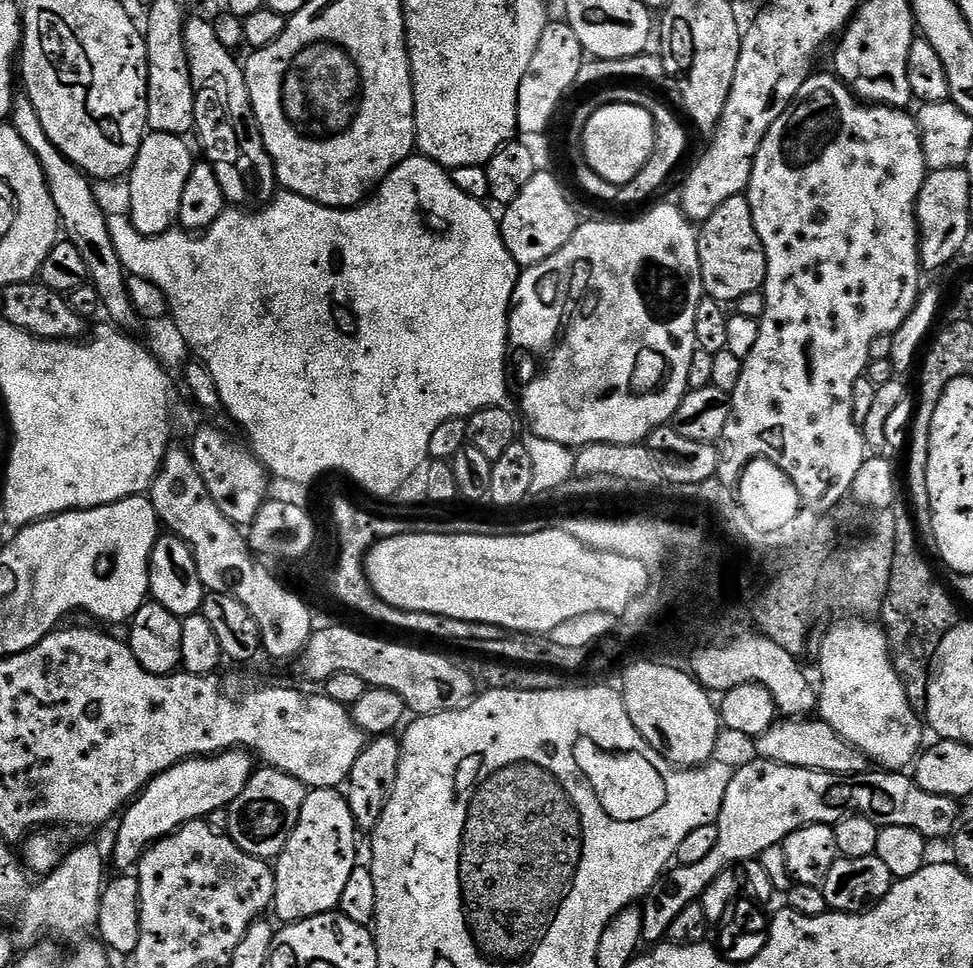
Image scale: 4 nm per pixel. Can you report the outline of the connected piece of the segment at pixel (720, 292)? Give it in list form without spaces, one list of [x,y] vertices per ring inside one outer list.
[[[747,195],[722,202],[722,206],[718,206],[718,210],[714,210],[714,214],[710,214],[710,218],[699,225],[698,258],[704,291],[715,300],[735,302],[746,294],[763,289],[768,273],[766,250],[762,246],[762,238],[758,238],[758,230],[754,230],[754,214],[750,210]]]

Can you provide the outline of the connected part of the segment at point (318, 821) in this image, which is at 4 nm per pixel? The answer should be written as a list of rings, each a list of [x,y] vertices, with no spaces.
[[[314,788],[308,791],[302,802],[302,814],[298,814],[298,826],[290,834],[286,846],[275,857],[276,899],[274,913],[284,924],[297,924],[300,920],[309,920],[327,912],[339,909],[342,889],[350,874],[358,866],[356,860],[356,836],[358,829],[354,814],[348,805],[347,795],[340,788]]]

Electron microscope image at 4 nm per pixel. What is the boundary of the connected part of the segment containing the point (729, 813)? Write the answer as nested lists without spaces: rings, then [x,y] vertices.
[[[752,758],[749,764],[744,764],[741,768],[737,767],[732,773],[730,786],[726,786],[726,798],[722,802],[720,817],[715,822],[718,830],[718,843],[714,846],[714,850],[710,850],[710,855],[702,858],[702,862],[694,862],[694,866],[681,864],[669,867],[660,880],[654,882],[652,889],[644,895],[642,901],[643,943],[648,946],[661,943],[670,930],[670,922],[674,922],[674,918],[678,918],[678,913],[686,910],[688,904],[697,903],[710,886],[710,882],[718,878],[718,874],[729,871],[733,866],[740,866],[749,860],[759,858],[766,850],[770,850],[770,846],[783,844],[788,835],[807,824],[834,826],[842,818],[859,814],[862,818],[870,818],[870,822],[880,825],[881,828],[910,826],[926,838],[944,836],[948,831],[951,833],[952,823],[956,820],[957,801],[951,800],[948,796],[926,794],[926,790],[919,788],[911,775],[904,775],[908,774],[900,770],[869,770],[839,776],[809,768],[782,766],[778,762],[759,758]]]

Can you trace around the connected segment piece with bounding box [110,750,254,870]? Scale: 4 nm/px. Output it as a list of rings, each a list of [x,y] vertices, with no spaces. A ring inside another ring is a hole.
[[[229,750],[207,758],[182,760],[170,771],[158,774],[144,787],[143,792],[123,809],[112,856],[110,852],[111,863],[113,860],[120,870],[135,869],[144,851],[158,843],[163,836],[168,836],[193,820],[212,818],[208,816],[215,812],[223,813],[228,805],[234,802],[234,798],[242,794],[253,771],[254,760],[249,753]]]

